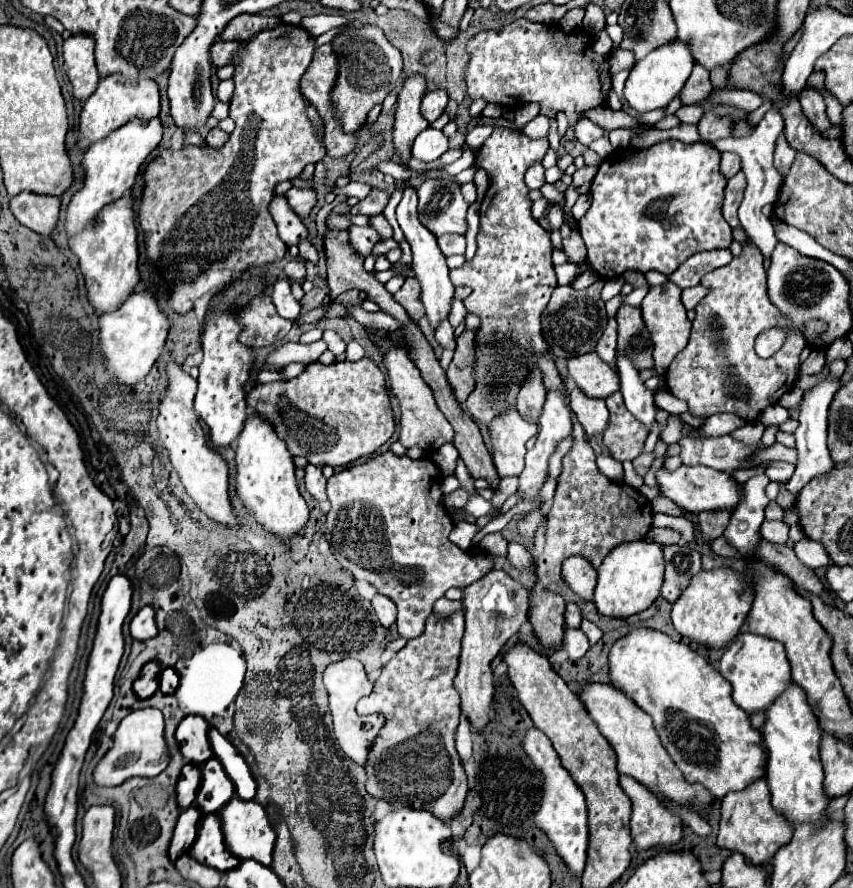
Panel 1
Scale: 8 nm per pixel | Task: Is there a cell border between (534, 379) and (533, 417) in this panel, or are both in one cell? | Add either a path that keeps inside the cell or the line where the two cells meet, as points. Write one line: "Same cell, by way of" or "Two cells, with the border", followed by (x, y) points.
Same cell, by way of (537, 398)

